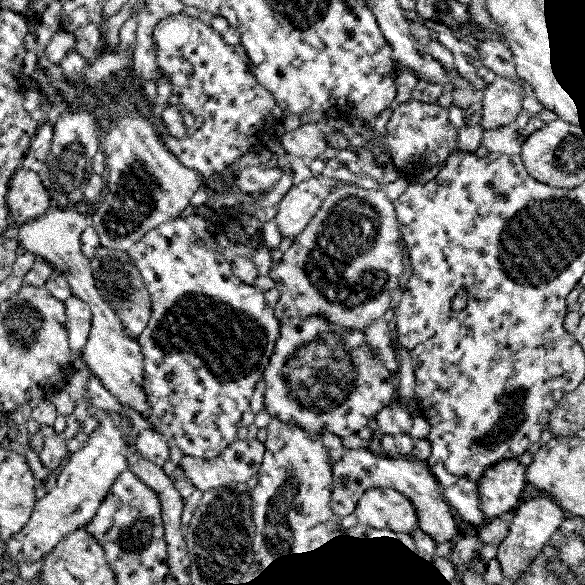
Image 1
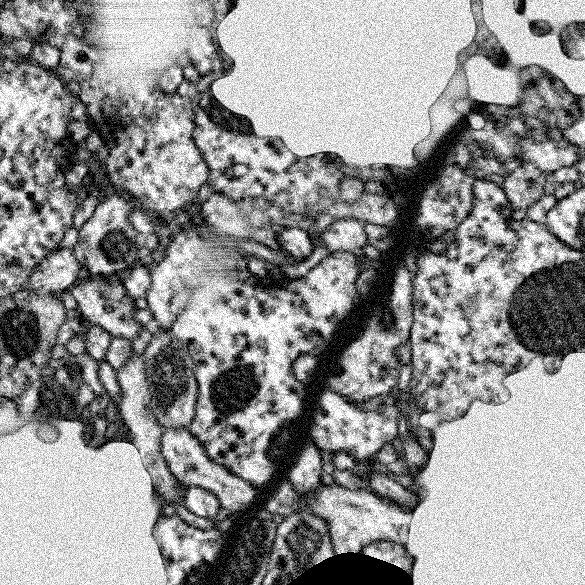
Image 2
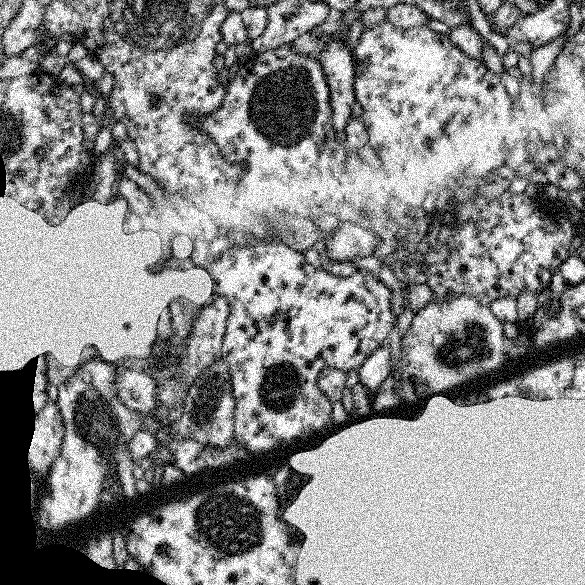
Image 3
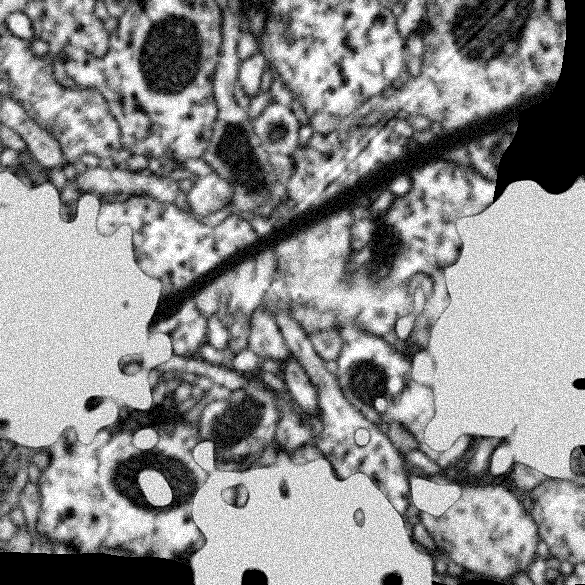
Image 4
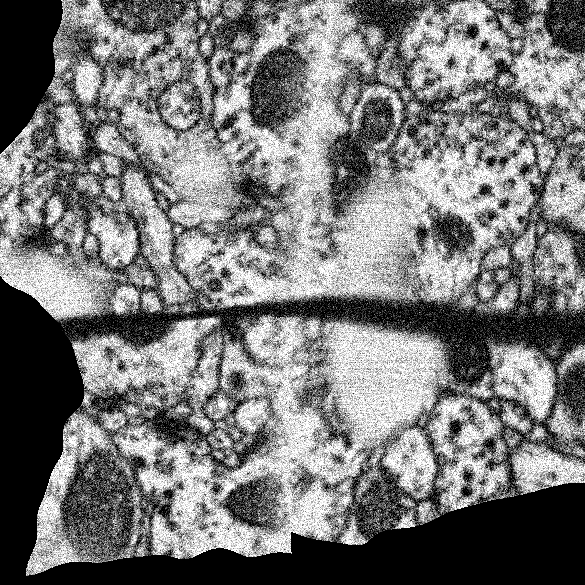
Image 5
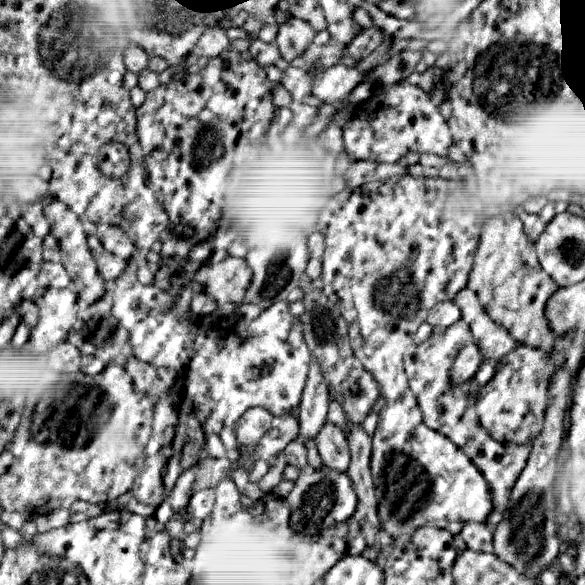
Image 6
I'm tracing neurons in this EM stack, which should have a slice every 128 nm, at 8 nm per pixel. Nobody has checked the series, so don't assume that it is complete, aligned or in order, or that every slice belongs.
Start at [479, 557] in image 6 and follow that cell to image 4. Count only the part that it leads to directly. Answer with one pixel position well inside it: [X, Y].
[485, 529]

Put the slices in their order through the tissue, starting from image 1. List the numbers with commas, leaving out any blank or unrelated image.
1, 2, 3, 4, 5, 6

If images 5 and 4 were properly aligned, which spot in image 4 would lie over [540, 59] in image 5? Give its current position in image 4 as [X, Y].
[439, 74]

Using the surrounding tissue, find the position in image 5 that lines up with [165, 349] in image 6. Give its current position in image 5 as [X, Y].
[225, 291]

